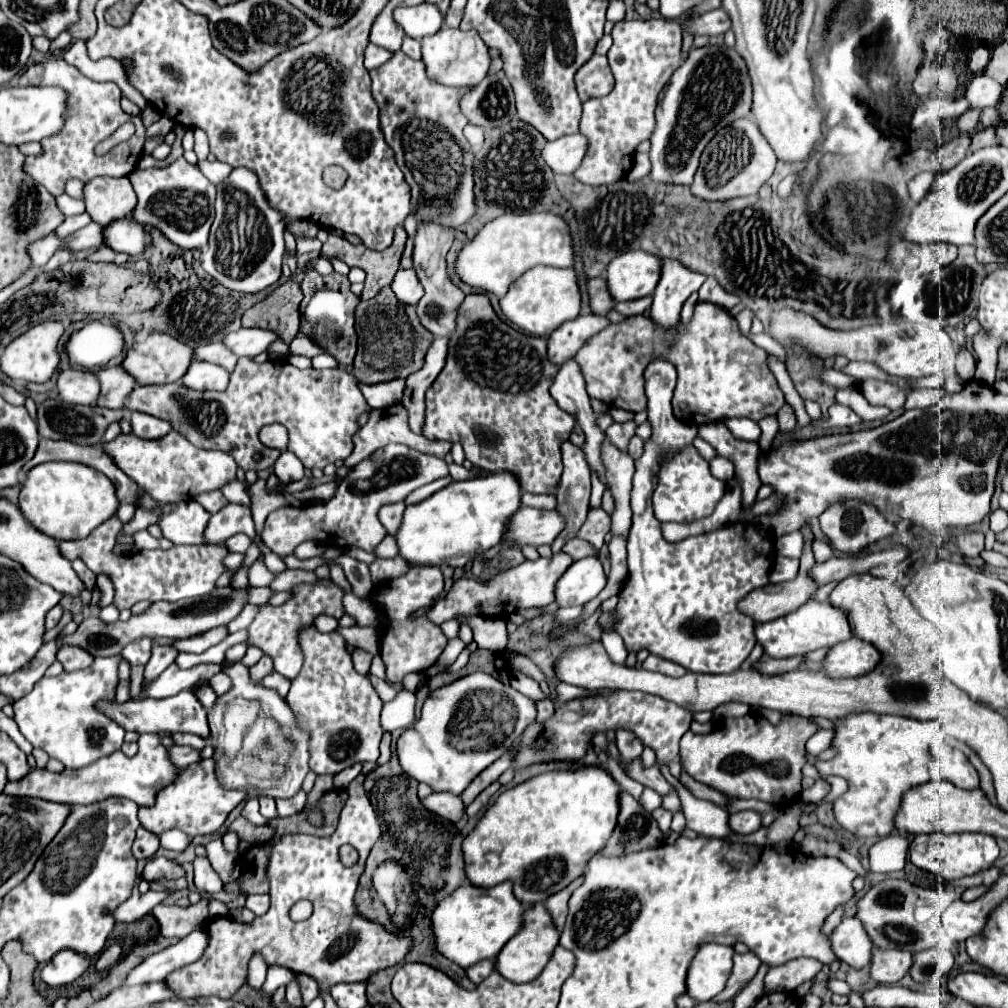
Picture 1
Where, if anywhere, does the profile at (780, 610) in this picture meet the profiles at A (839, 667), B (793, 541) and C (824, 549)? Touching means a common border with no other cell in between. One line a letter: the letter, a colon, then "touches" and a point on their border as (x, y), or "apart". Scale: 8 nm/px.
A: apart
B: touches (802, 544)
C: touches (812, 550)

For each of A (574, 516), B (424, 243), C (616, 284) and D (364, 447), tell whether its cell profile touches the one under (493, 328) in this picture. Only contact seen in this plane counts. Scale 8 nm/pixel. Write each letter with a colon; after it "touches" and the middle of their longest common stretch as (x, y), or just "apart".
A: touches (561, 460)
B: touches (457, 317)
C: apart
D: touches (436, 439)

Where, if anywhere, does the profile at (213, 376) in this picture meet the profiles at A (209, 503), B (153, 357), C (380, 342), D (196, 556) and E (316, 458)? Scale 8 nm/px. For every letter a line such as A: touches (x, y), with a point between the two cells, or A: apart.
A: apart
B: touches (186, 370)
C: apart
D: apart
E: touches (206, 390)

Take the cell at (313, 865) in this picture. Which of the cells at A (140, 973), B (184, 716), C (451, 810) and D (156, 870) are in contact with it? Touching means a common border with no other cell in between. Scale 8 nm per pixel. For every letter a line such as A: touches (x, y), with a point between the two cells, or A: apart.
A: touches (193, 961)
B: apart
C: apart
D: apart

